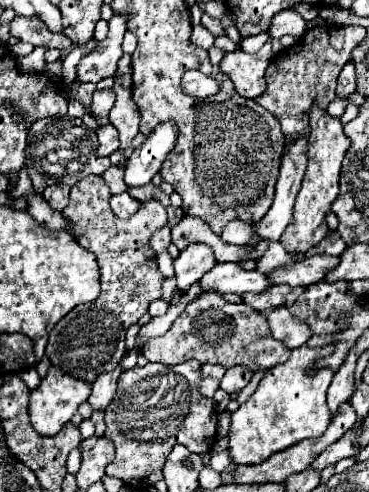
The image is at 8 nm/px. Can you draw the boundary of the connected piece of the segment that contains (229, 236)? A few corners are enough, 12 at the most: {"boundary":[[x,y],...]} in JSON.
{"boundary":[[233,221],[221,233],[225,243],[255,245],[253,225]]}

